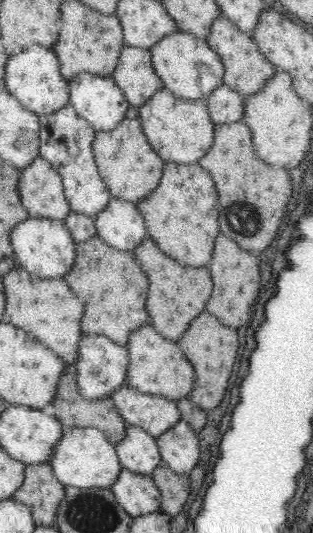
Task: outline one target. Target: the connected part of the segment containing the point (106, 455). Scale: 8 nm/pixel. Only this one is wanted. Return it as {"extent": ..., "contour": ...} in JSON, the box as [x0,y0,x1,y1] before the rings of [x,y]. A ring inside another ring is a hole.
{"extent":[48,426,123,489],"contour":[[[90,426],[64,428],[60,440],[52,448],[52,458],[48,464],[62,485],[78,489],[93,487],[109,489],[116,483],[123,470],[114,445],[107,439],[105,433]]]}

